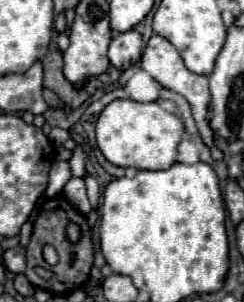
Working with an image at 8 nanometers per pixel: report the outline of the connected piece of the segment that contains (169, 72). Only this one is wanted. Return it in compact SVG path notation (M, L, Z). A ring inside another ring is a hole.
M153 34L153 36L151 36L151 40L147 42L147 46L145 46L145 50L143 50L143 56L141 56L139 66L141 66L141 68L143 68L143 70L145 70L151 78L155 78L161 86L165 86L167 90L179 92L181 96L185 96L185 98L187 98L187 102L191 104L193 118L195 118L195 124L197 125L197 128L199 128L199 134L201 134L203 142L209 146L211 156L213 156L213 159L215 160L223 160L221 150L213 144L213 132L211 132L211 128L209 128L208 106L209 100L211 100L211 94L209 94L209 77L189 72L189 70L185 68L183 60L181 60L179 52L175 50L175 46L173 46L167 38L157 36L157 34Z

